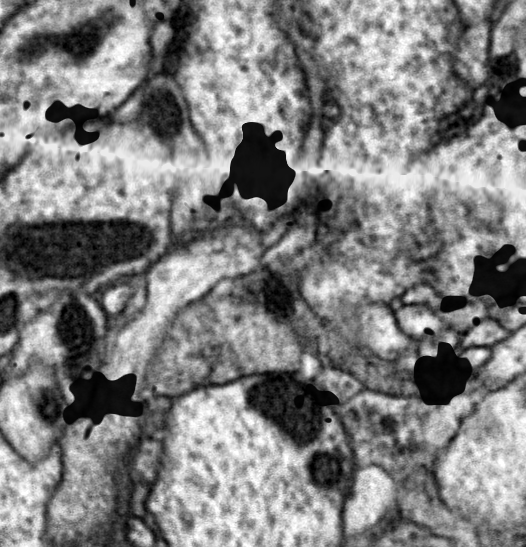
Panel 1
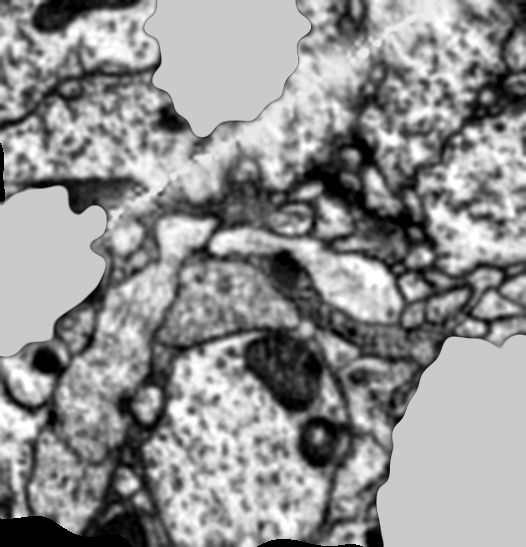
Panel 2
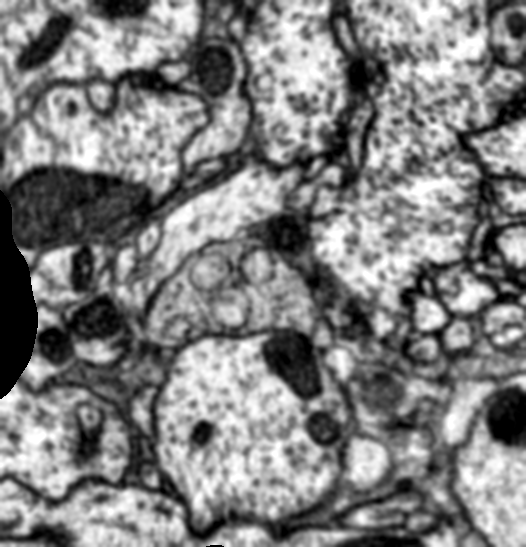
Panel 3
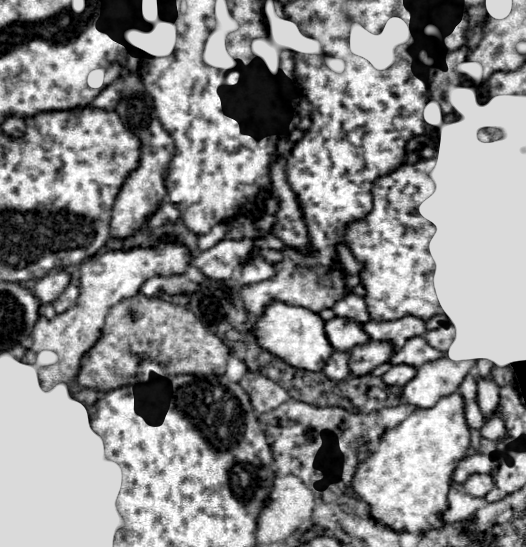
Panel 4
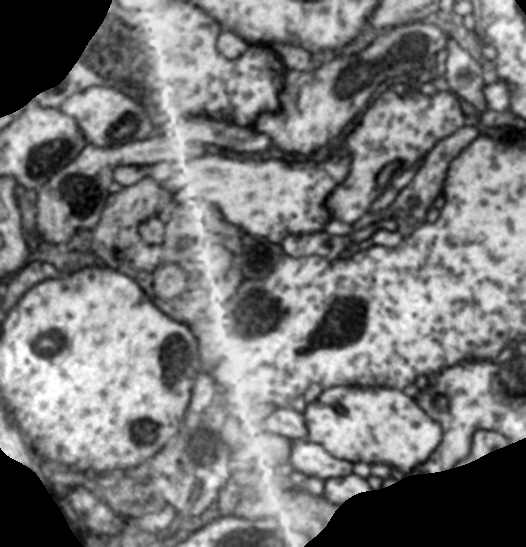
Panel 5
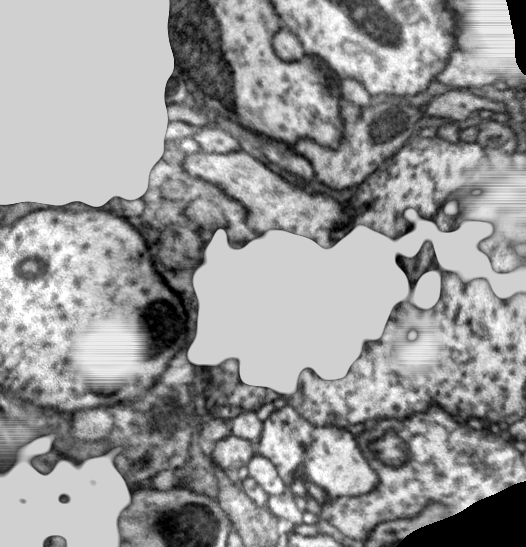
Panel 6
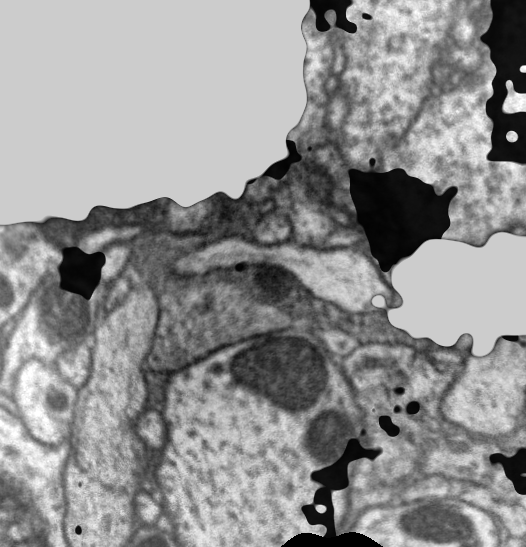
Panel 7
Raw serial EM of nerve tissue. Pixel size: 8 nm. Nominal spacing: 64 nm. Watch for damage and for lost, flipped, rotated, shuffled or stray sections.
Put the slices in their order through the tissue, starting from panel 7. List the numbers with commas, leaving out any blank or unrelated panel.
7, 2, 4, 1, 3, 6, 5

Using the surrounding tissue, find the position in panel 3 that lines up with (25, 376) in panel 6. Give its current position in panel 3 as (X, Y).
(289, 487)

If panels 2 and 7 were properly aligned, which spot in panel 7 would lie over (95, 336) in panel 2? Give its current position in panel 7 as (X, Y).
(94, 367)

